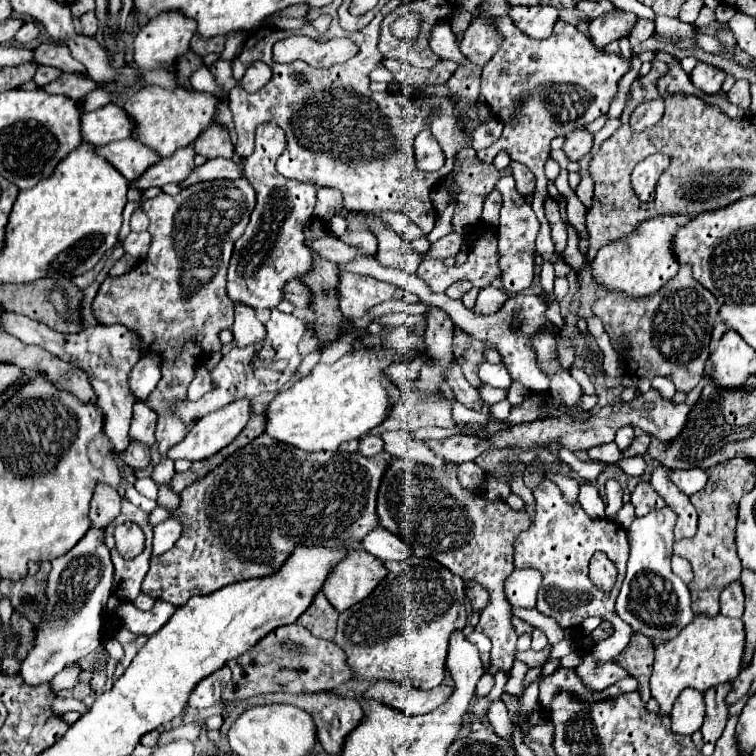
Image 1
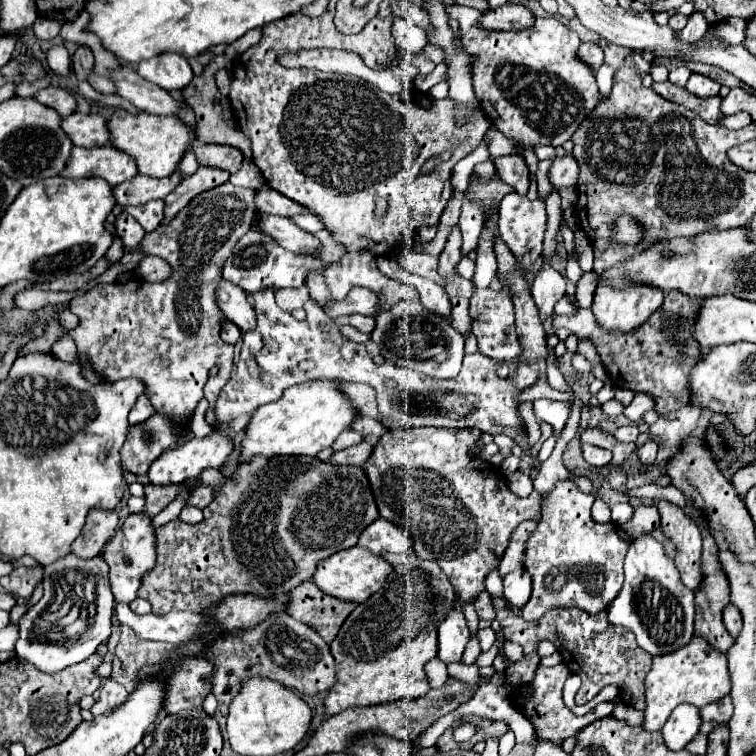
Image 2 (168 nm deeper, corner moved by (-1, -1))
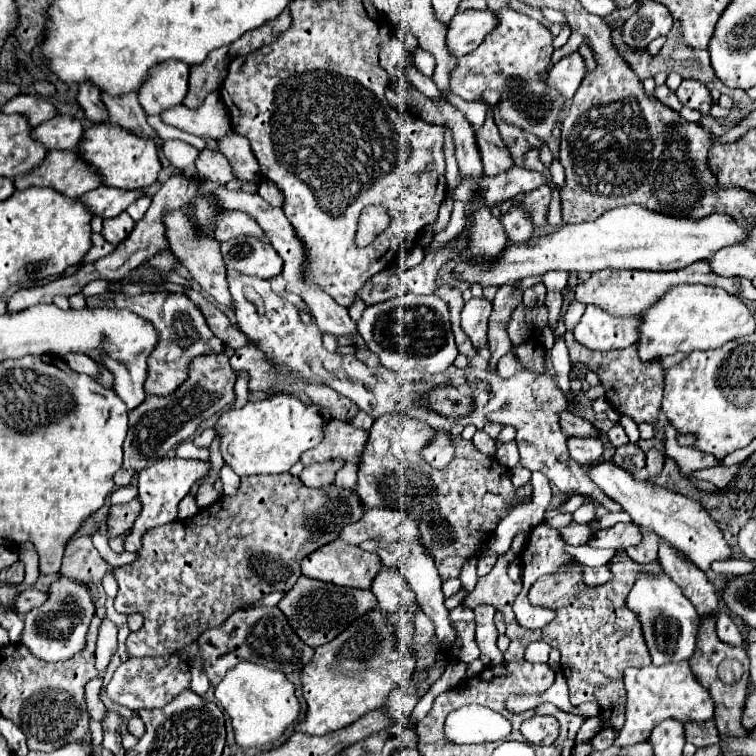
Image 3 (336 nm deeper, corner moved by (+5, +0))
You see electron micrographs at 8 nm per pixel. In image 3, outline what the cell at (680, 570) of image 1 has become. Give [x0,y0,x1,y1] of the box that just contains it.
[659,543,719,617]

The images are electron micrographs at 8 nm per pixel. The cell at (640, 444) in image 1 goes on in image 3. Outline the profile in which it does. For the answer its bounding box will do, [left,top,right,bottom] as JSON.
[559,411,599,437]

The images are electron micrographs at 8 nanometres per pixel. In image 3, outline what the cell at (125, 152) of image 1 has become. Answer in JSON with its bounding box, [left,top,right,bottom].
[13,151,101,197]

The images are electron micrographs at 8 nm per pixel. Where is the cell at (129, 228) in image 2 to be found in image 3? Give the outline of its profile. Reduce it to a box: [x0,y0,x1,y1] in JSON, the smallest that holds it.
[101,211,135,245]

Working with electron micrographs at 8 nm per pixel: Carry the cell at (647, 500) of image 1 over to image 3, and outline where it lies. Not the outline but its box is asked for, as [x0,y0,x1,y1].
[587,523,641,549]

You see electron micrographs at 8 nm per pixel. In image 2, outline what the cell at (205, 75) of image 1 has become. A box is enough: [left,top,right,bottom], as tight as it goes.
[215,70,231,98]

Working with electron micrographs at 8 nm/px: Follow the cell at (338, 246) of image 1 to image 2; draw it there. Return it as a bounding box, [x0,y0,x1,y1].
[253,216,317,254]

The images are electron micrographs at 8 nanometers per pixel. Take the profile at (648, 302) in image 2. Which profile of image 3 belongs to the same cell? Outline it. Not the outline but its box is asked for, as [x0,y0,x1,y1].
[573,305,639,351]

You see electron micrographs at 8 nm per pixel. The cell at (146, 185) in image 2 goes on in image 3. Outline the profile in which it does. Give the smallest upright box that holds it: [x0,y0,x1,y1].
[77,185,141,219]

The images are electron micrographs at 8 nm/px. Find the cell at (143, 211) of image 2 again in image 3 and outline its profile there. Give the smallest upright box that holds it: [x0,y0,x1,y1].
[127,195,151,221]

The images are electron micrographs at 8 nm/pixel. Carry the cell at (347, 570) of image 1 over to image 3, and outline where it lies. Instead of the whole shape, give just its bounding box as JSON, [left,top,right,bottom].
[301,539,381,589]

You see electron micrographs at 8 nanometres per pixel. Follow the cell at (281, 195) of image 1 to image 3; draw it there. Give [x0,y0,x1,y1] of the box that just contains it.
[221,235,283,279]

